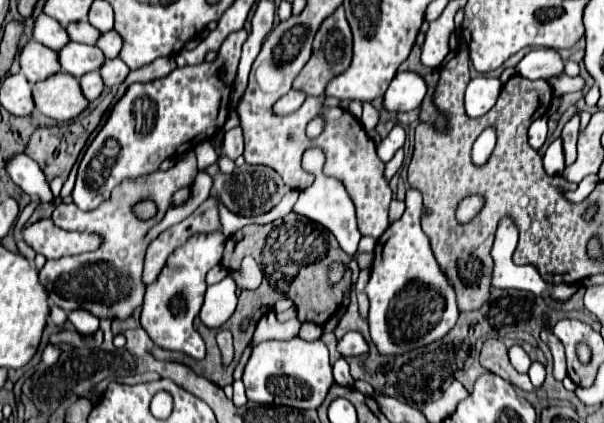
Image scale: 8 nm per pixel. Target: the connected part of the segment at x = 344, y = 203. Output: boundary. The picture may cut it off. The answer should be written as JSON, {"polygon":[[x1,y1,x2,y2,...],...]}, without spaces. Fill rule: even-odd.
{"polygon":[[317,175,313,185,303,189,299,193,299,199,293,207,295,213,323,225,331,235,335,235,335,239,339,241,341,249,345,249,345,253,353,255,357,251,361,233,357,229,357,221,355,221,355,209,353,209,353,201,349,199,349,195,345,193,345,187,339,181,333,181,333,177,325,177,325,175]]}

